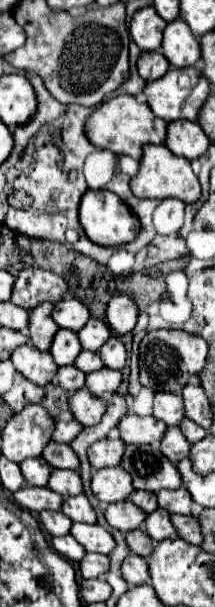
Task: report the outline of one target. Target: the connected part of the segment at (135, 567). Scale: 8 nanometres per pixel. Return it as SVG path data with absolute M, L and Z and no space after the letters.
M130 554L124 564L122 564L122 576L128 584L138 586L138 584L150 584L148 582L148 564L144 558Z

